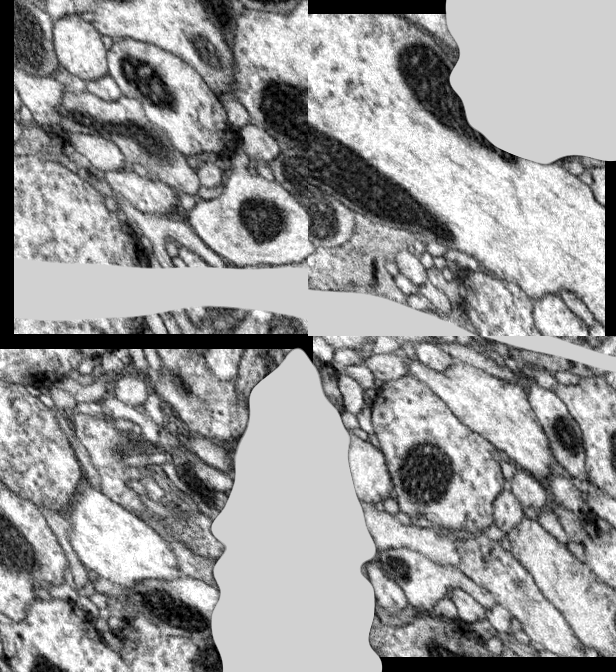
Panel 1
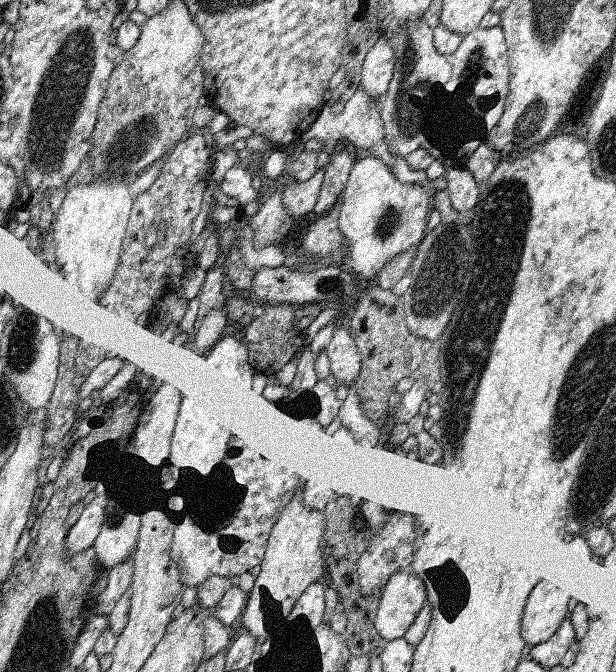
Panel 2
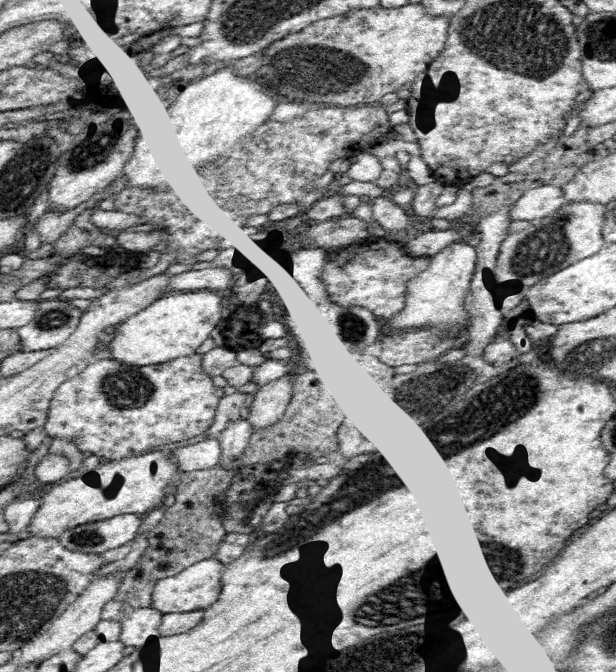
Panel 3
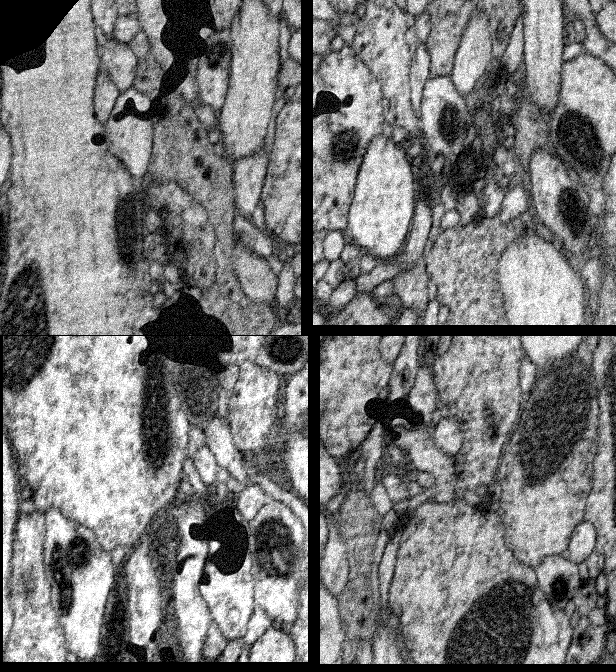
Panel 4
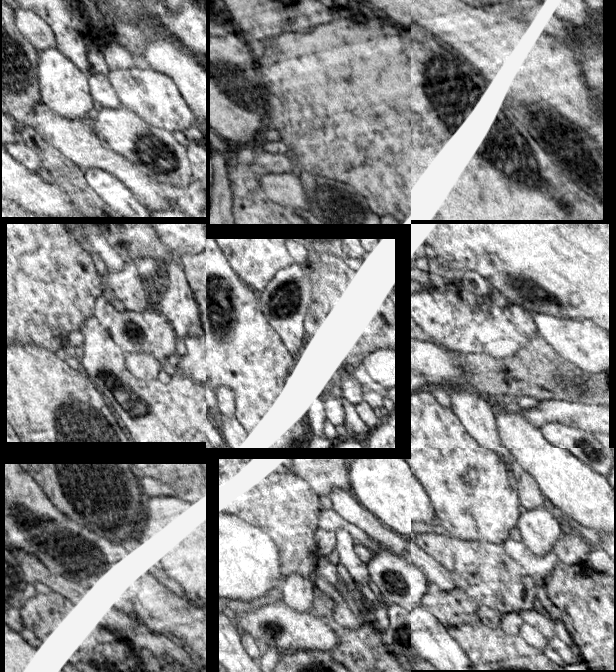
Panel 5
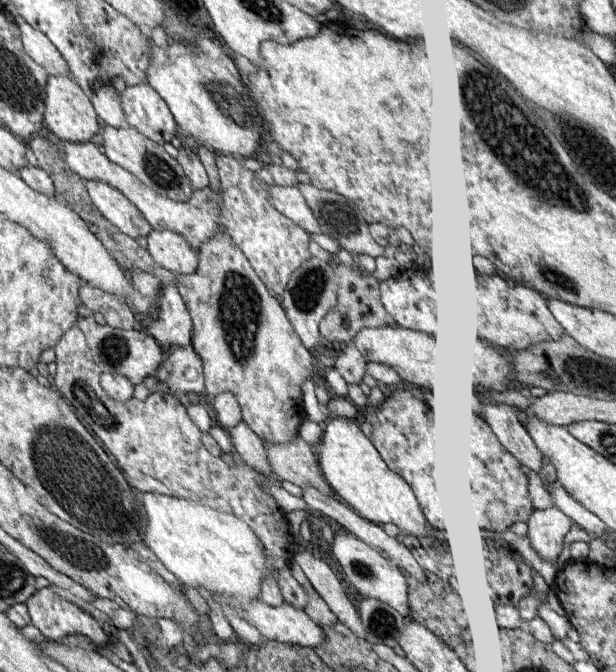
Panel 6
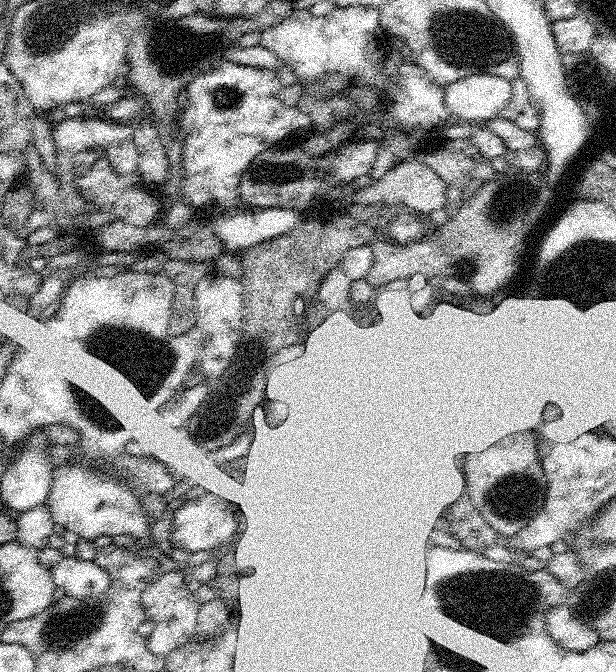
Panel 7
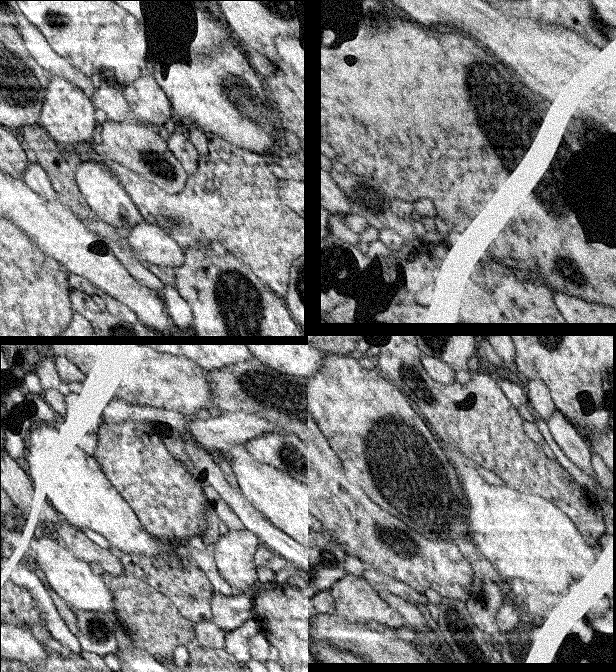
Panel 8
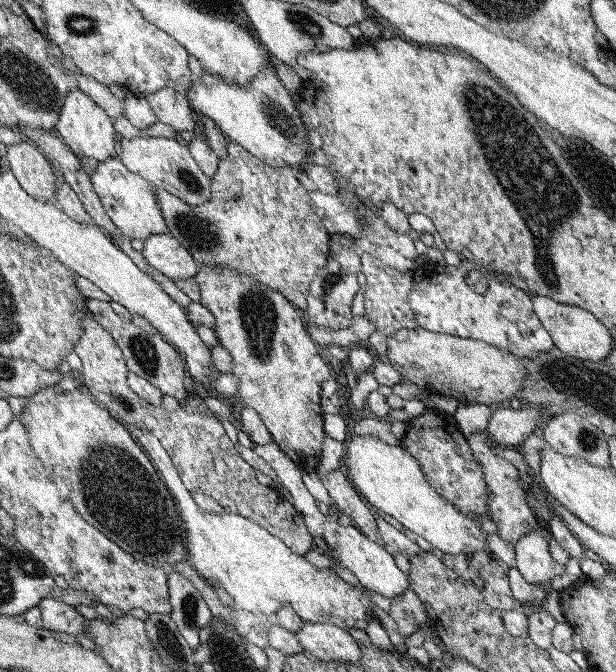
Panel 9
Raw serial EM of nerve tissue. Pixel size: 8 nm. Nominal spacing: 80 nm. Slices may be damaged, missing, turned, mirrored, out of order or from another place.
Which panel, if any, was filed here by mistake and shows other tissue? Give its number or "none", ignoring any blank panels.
7

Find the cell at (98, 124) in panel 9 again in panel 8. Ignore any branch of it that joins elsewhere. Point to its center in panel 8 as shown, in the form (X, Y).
(69, 114)

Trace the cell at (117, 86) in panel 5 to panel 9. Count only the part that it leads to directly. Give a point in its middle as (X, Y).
(172, 107)

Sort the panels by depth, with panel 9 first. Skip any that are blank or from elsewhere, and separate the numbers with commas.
9, 8, 6, 5, 4, 3, 2, 1

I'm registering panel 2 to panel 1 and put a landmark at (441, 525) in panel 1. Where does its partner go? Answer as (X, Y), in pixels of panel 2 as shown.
(175, 535)

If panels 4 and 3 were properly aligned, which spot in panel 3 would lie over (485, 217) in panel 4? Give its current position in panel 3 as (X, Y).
(123, 238)

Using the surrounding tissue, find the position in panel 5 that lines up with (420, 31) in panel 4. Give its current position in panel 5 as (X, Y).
(476, 606)

